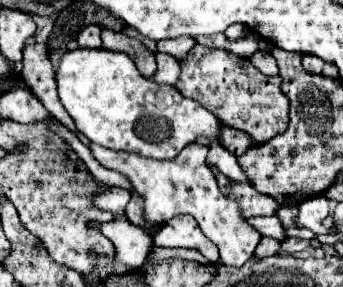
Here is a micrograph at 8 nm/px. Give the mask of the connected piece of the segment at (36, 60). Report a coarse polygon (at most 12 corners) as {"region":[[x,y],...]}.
{"region":[[45,45],[23,49],[21,79],[71,131]]}

